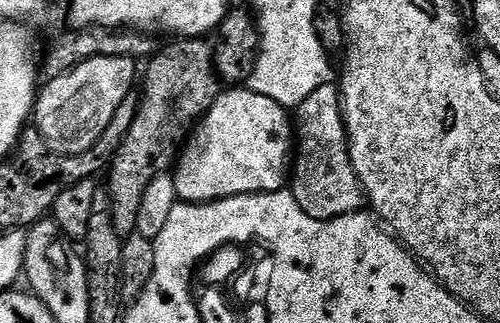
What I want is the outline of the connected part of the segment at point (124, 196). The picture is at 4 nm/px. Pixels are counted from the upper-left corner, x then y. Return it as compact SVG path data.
M174 39L171 42L163 53L161 50L149 58L146 94L141 94L136 119L108 170L110 214L116 231L124 239L138 231L144 191L148 191L152 179L169 174L175 168L180 150L220 92L211 42L206 39Z

